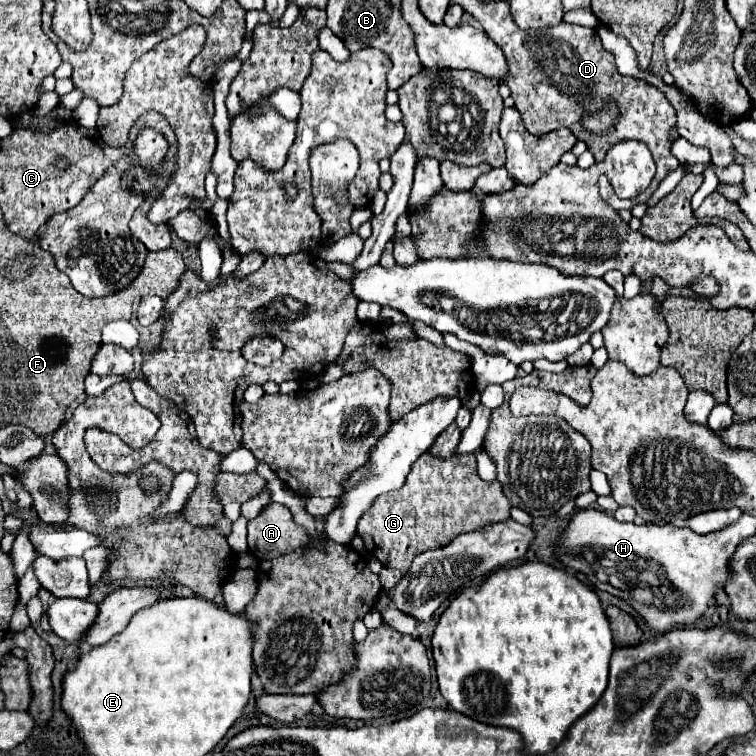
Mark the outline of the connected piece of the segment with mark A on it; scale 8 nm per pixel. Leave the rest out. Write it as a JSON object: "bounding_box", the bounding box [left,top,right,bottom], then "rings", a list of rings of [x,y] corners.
{"bounding_box":[248,503,312,559],"rings":[[[280,503],[266,505],[256,519],[248,521],[250,553],[258,559],[274,559],[310,541],[312,537],[294,521],[292,511]]]}

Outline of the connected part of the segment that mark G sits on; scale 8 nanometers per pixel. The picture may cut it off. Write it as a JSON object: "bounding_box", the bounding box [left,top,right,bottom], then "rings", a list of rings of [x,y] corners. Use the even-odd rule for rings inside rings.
{"bounding_box":[360,453,510,573],"rings":[[[424,453],[418,457],[418,461],[412,465],[412,471],[408,473],[408,481],[404,483],[402,491],[392,491],[376,497],[374,505],[360,517],[360,535],[366,541],[366,549],[384,565],[394,567],[406,573],[410,569],[410,563],[416,555],[446,547],[454,537],[470,531],[478,531],[484,525],[498,523],[510,519],[510,501],[502,491],[500,481],[482,481],[476,471],[476,457],[472,453],[450,457],[450,459],[438,459],[430,453]]]}

